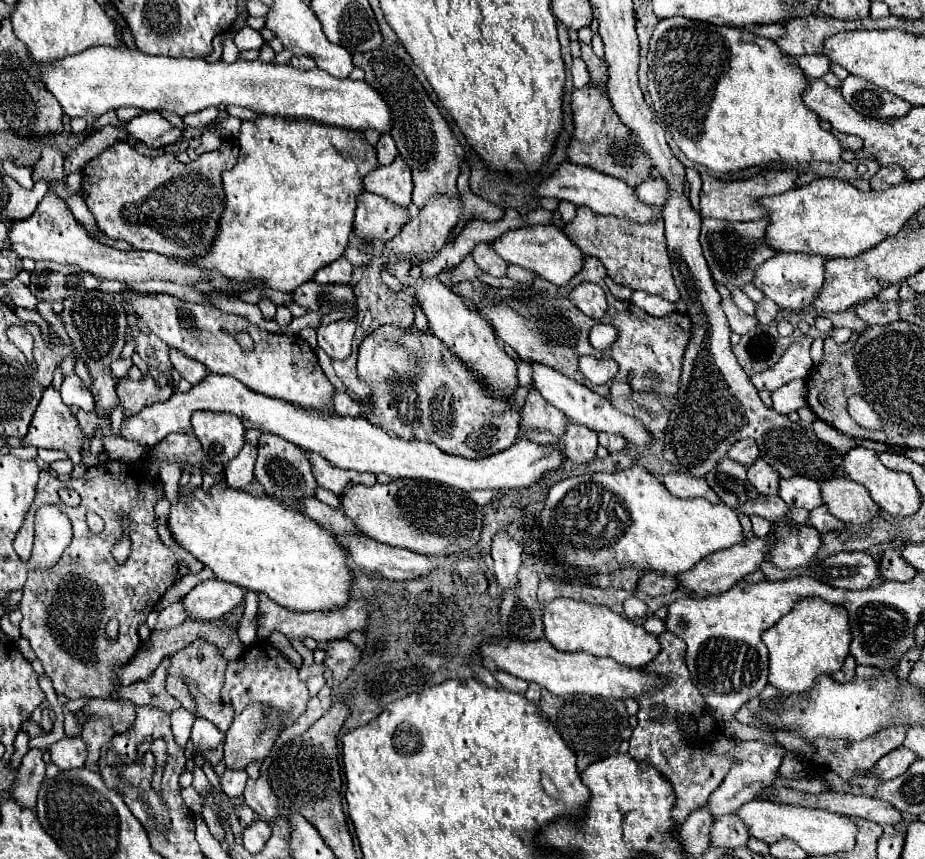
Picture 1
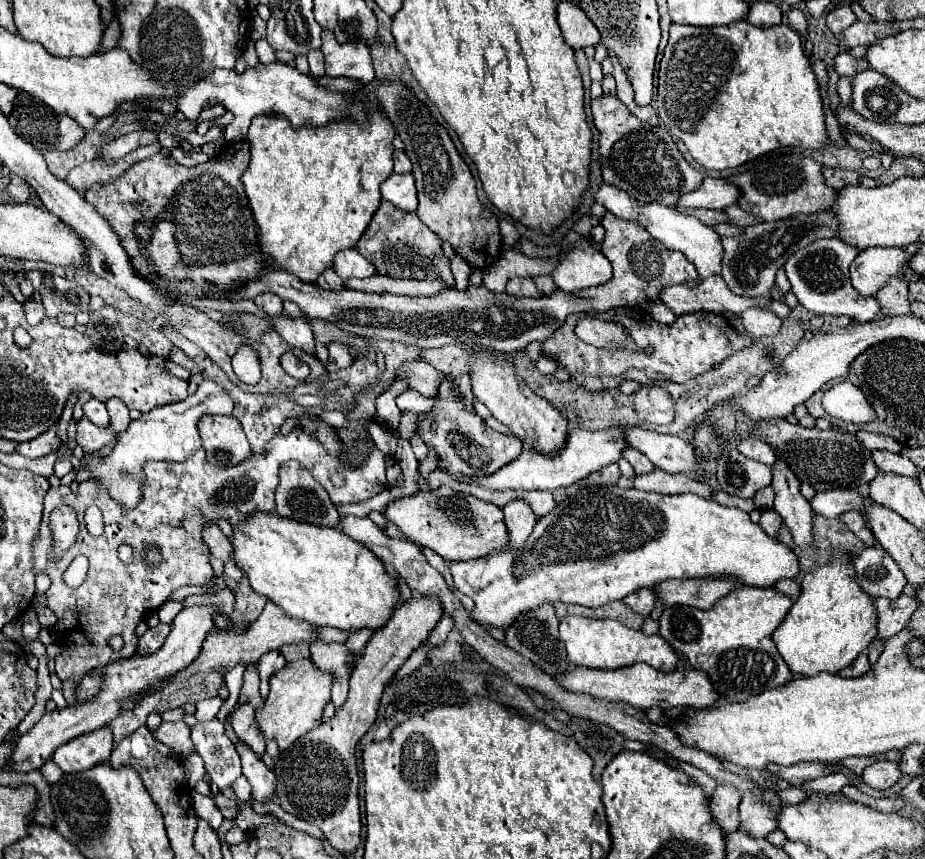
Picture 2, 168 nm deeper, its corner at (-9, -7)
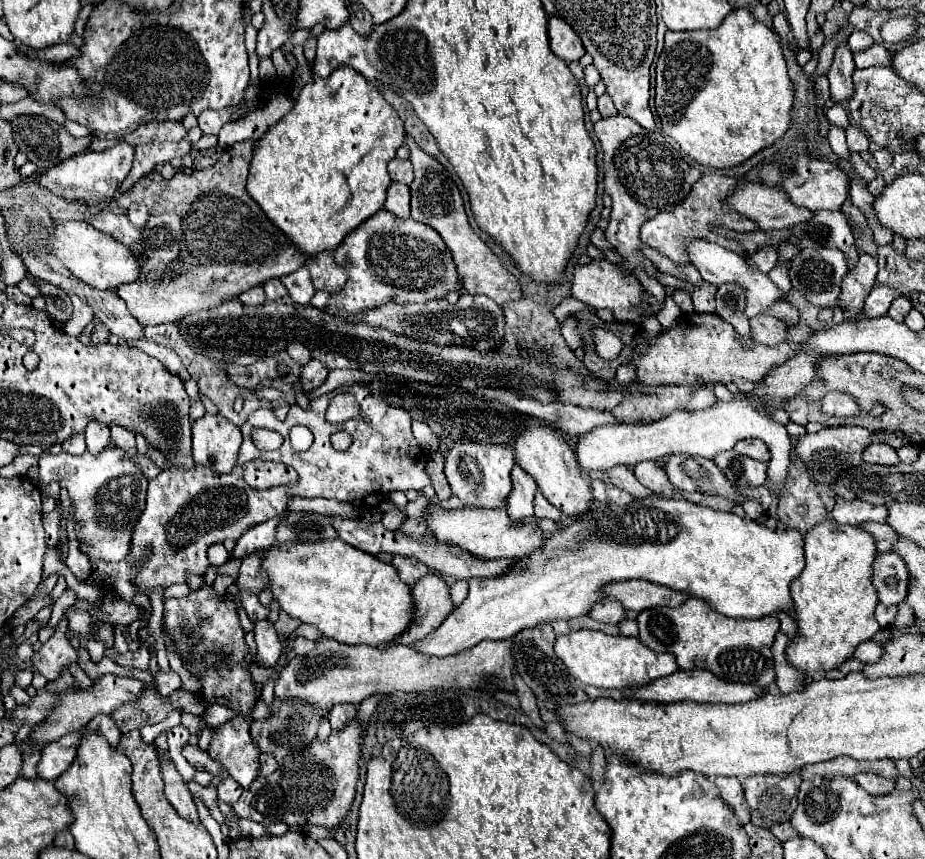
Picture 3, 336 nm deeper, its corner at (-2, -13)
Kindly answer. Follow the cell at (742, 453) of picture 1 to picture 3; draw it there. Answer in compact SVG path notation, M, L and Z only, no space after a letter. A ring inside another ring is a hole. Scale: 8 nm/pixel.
M747 439L737 441L737 445L735 445L733 449L735 449L735 453L741 453L741 455L753 457L753 459L757 459L757 461L765 461L765 463L767 463L769 457L771 457L767 445L763 445L763 441L755 441L755 439L751 439L751 441L747 441Z

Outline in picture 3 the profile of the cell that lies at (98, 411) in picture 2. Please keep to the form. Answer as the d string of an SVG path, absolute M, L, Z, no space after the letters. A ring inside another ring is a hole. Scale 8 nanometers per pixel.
M91 421L85 429L85 441L87 441L87 451L91 455L99 455L103 449L107 449L111 437L109 437L109 427L97 421Z

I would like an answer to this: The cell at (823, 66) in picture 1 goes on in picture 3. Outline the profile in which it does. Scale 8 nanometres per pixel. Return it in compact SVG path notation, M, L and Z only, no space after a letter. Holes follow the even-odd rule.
M871 45L865 51L855 51L853 57L857 69L865 69L871 65L883 65L883 67L891 65L891 53L883 45Z

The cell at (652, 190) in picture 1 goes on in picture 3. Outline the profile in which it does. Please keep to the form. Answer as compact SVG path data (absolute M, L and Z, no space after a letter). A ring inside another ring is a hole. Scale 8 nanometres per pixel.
M749 181L741 183L739 189L727 197L727 203L735 211L759 223L759 229L763 231L787 229L789 225L799 225L815 215L811 209L799 209L797 205L791 205L791 201L787 201L779 189Z

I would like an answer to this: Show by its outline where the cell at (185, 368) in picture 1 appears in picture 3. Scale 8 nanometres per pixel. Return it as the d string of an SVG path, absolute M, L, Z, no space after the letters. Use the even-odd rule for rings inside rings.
M137 339L137 341L129 341L129 345L131 347L135 347L135 349L141 349L143 353L147 353L147 355L151 355L151 357L155 357L155 359L159 359L173 375L177 375L177 377L181 377L183 381L187 381L189 379L189 373L187 373L187 369L185 369L185 365L183 365L183 361L179 359L179 355L177 353L173 353L171 349L167 349L167 347L161 347L161 345L157 345L157 343L153 343L153 341L147 341L147 339Z

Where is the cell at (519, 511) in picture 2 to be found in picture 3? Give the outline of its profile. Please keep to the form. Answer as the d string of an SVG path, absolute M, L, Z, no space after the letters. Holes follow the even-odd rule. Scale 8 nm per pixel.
M519 465L513 467L511 479L513 479L513 491L507 499L505 509L515 521L523 521L525 517L533 515L533 497L535 497L537 485L535 485L535 479Z

